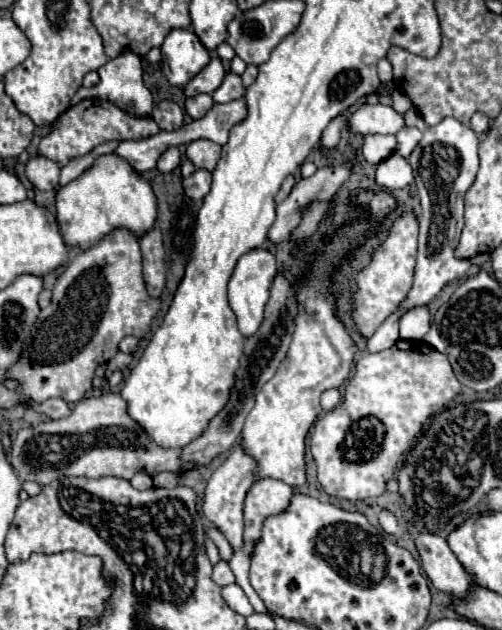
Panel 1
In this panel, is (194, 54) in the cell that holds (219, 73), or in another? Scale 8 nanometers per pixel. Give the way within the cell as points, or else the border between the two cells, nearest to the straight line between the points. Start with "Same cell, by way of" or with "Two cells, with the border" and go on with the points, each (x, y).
Two cells, with the border (182, 89), (182, 87), (185, 87), (185, 84), (189, 83), (189, 80), (192, 80), (205, 66), (207, 66), (207, 64), (209, 64), (213, 55)

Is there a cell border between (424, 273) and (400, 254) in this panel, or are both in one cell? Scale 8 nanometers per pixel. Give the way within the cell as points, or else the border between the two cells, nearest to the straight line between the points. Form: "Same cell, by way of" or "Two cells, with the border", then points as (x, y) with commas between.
Two cells, with the border (373, 334), (399, 307), (399, 304), (405, 299), (407, 292), (411, 289), (418, 250), (418, 217)

